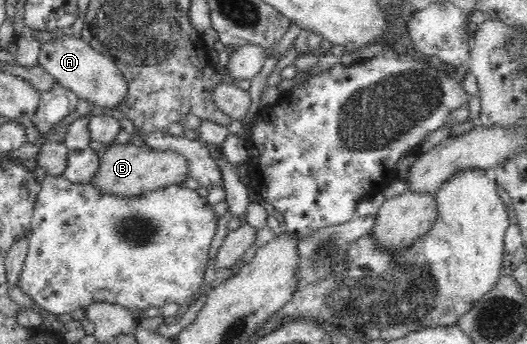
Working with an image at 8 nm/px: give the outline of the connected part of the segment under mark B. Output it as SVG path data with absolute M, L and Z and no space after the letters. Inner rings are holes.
M126 144L110 145L101 153L102 166L92 184L103 192L134 196L152 192L170 185L180 185L190 178L190 161L181 152L156 150L148 146Z

